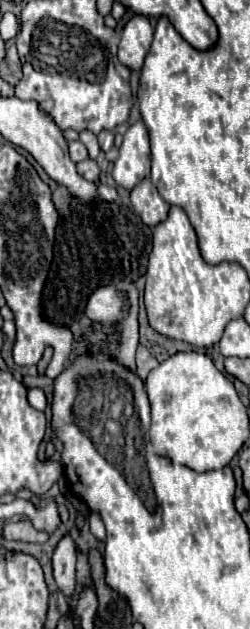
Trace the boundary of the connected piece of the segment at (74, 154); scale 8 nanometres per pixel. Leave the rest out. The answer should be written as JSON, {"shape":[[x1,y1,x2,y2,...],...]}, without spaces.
{"shape":[[75,140,75,142,69,142,69,154,71,154,71,160,73,162,83,162,87,158,87,152,85,152,85,146]]}

